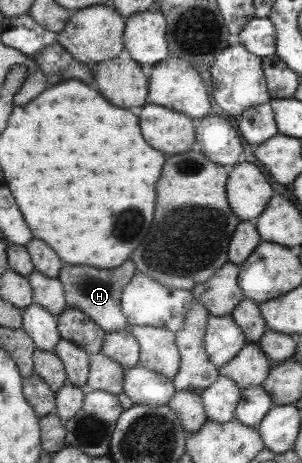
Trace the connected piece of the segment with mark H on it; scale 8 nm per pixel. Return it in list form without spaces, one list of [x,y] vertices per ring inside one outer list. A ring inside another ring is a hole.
[[[127,260],[117,268],[103,268],[103,270],[95,267],[86,267],[85,270],[81,270],[81,268],[84,267],[62,263],[61,269],[59,269],[57,278],[63,289],[67,308],[79,309],[105,333],[127,330],[127,318],[123,316],[120,306],[121,291],[123,291],[125,284],[131,280],[135,266]],[[85,272],[87,272],[87,276],[85,276]]]

